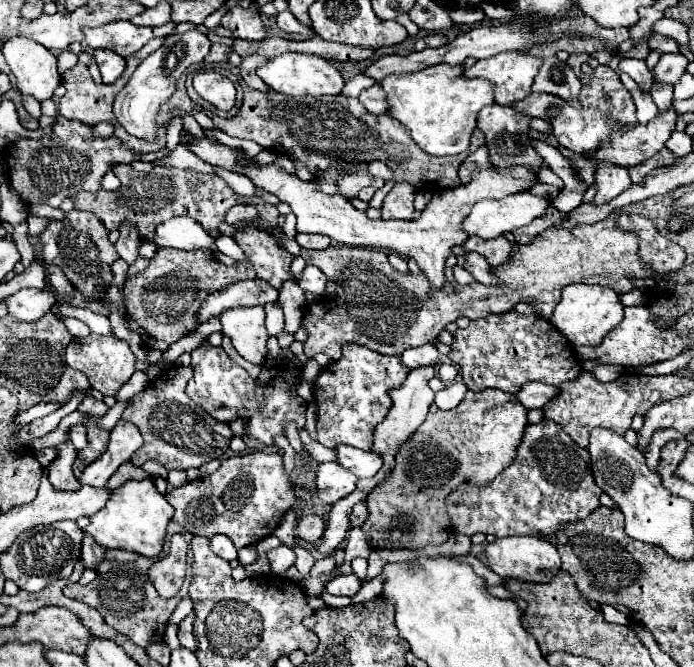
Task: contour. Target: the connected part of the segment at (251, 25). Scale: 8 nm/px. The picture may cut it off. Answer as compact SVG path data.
M232 7L224 17L222 17L222 27L230 29L234 37L238 39L248 39L248 41L262 41L266 37L266 27L260 19L260 15L254 11L254 7Z

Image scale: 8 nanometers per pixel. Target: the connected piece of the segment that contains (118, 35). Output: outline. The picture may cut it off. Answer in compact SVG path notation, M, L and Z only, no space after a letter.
M114 21L98 29L86 29L86 43L92 49L110 49L122 57L128 57L142 49L152 37L168 37L176 23L166 23L162 27L136 27L130 21Z

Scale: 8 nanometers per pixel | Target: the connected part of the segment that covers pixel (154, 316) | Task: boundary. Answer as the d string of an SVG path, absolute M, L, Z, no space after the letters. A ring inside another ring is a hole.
M158 247L150 265L124 283L126 323L142 337L144 347L166 351L180 337L198 329L198 307L214 291L240 279L254 279L256 271L250 261L238 261L232 267L220 263L210 249L164 249ZM182 317L182 319L174 319ZM178 321L178 323L176 323Z

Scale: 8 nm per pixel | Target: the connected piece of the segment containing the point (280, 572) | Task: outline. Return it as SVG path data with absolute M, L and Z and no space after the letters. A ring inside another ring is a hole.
M280 545L280 547L272 549L272 551L268 551L266 557L268 557L268 561L270 561L272 575L278 575L278 577L284 577L286 571L288 571L288 569L294 565L294 561L296 561L294 551L292 551L290 547L286 547L286 545Z

